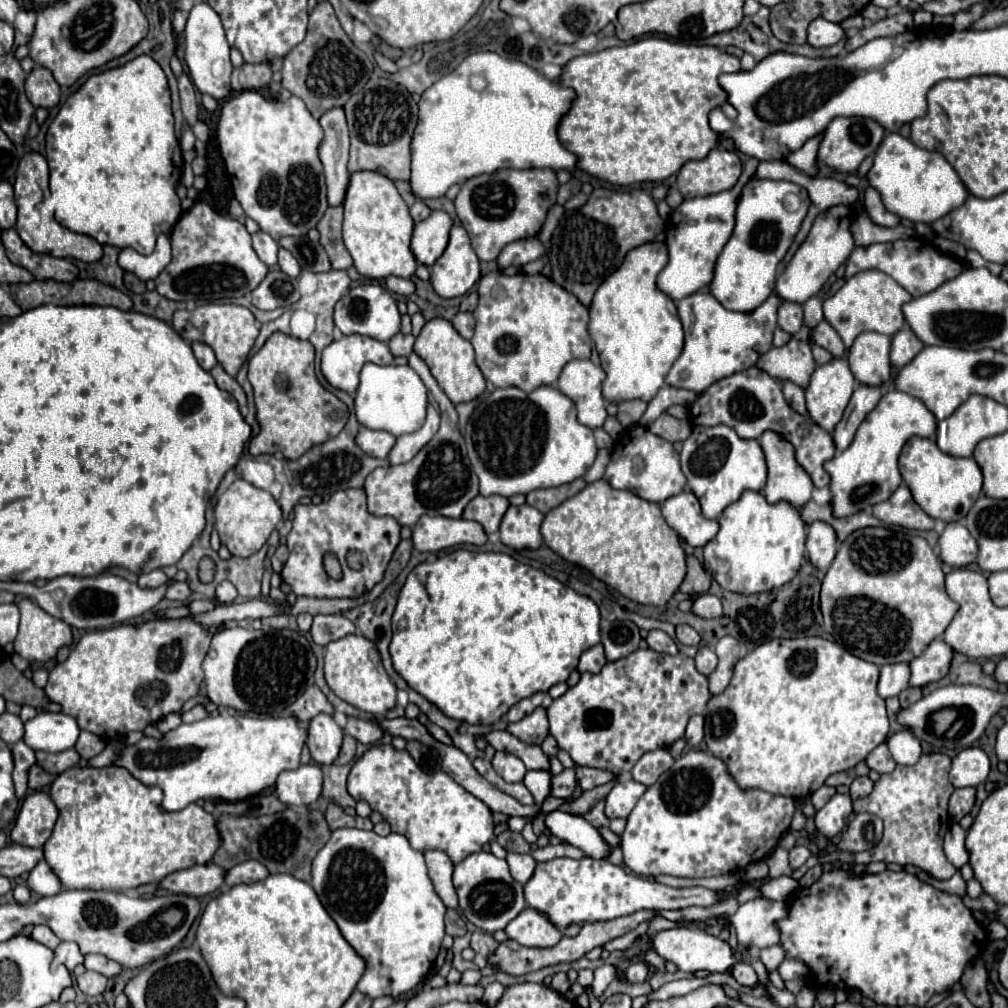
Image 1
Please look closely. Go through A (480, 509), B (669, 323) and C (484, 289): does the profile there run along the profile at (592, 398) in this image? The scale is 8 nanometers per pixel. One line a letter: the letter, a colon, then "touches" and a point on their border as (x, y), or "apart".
A: apart
B: touches (603, 381)
C: touches (567, 363)

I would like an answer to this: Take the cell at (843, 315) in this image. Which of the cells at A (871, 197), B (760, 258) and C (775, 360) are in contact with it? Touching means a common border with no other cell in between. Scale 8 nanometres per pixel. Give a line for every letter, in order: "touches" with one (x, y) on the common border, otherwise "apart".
A: apart
B: apart
C: apart

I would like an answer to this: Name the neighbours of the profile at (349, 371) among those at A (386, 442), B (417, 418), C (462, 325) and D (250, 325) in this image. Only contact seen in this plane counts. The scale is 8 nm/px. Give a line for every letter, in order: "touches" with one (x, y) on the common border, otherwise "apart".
A: apart
B: touches (361, 369)
C: apart
D: apart

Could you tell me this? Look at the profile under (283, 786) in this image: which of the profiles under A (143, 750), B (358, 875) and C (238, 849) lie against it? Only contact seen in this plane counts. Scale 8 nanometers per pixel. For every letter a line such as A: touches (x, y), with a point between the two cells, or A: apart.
A: touches (283, 771)
B: apart
C: touches (298, 806)

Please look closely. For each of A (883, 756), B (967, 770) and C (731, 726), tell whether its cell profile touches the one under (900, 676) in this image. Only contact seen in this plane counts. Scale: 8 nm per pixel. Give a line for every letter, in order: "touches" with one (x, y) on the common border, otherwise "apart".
A: apart
B: apart
C: touches (877, 685)

